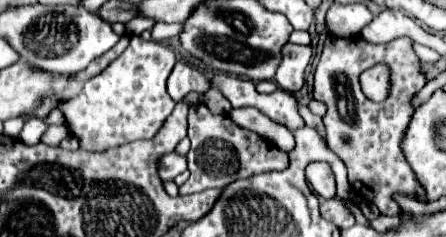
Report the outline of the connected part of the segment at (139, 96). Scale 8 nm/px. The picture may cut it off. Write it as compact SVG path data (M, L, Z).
M132 37L126 51L108 69L92 77L80 95L58 103L70 135L80 141L80 149L106 151L136 139L152 139L176 107L166 91L166 79L174 63L176 55L168 45Z

